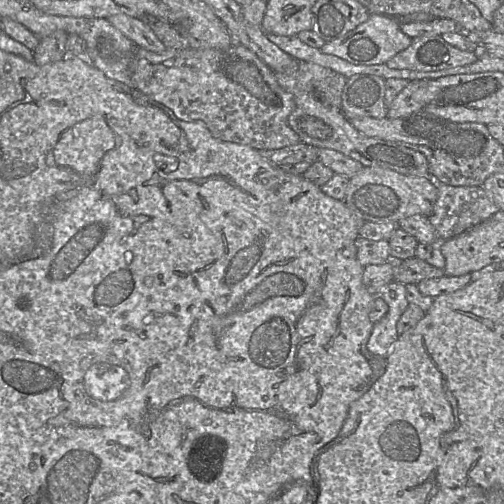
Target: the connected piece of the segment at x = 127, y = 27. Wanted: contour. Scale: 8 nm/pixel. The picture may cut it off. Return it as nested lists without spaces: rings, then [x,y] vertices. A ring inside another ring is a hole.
[[[123,13],[112,15],[107,19],[115,28],[130,39],[136,47],[155,53],[162,53],[166,50],[165,45],[141,19]]]

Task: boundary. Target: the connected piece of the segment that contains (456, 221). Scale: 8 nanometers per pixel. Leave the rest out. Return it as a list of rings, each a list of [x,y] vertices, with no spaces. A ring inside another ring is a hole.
[[[437,183],[437,190],[438,197],[428,219],[443,240],[460,235],[500,210],[482,186]]]

